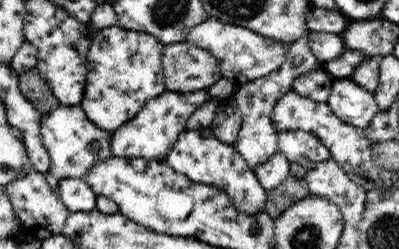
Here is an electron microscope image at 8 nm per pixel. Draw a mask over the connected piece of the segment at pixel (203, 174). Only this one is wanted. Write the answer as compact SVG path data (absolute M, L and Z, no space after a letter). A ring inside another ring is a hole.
M210 127L182 131L164 161L194 182L211 184L218 190L223 190L242 213L257 214L266 208L266 190L254 178L246 160L234 145L218 140Z

